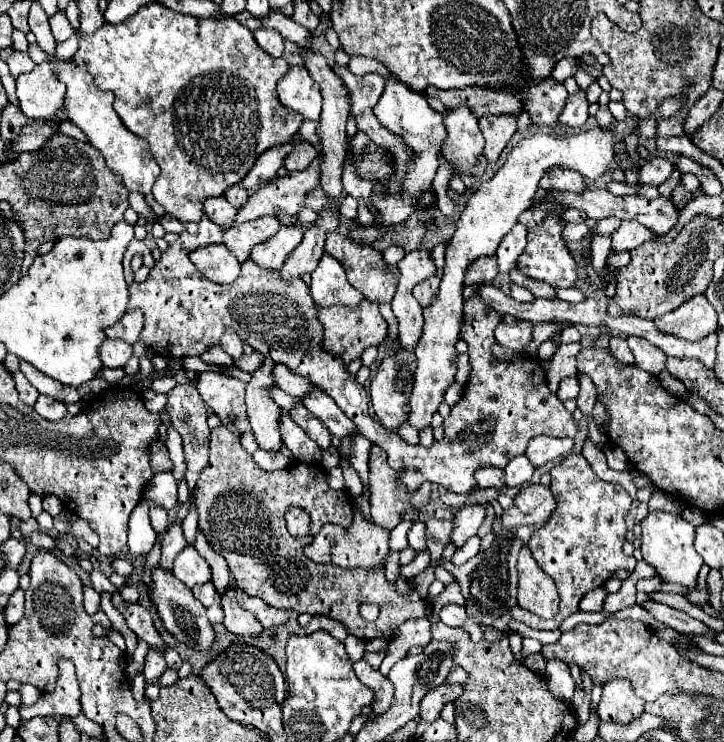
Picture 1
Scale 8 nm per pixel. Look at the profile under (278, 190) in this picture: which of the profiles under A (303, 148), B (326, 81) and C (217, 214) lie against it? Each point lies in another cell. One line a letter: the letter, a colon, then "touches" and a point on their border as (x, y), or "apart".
A: touches (306, 167)
B: touches (320, 171)
C: touches (232, 221)

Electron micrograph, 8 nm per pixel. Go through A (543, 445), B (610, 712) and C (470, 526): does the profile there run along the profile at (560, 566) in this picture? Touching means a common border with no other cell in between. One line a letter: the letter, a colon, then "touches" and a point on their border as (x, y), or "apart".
A: touches (564, 456)
B: apart
C: apart

